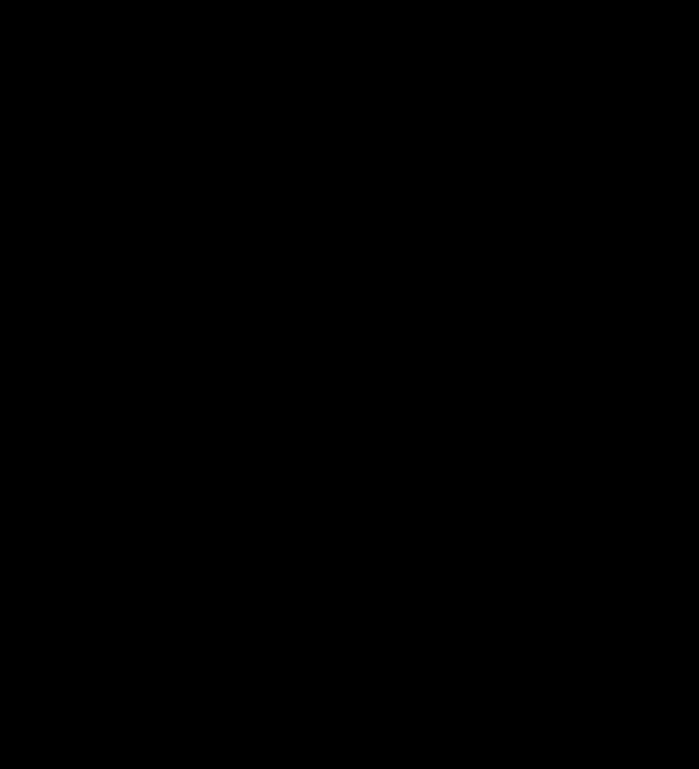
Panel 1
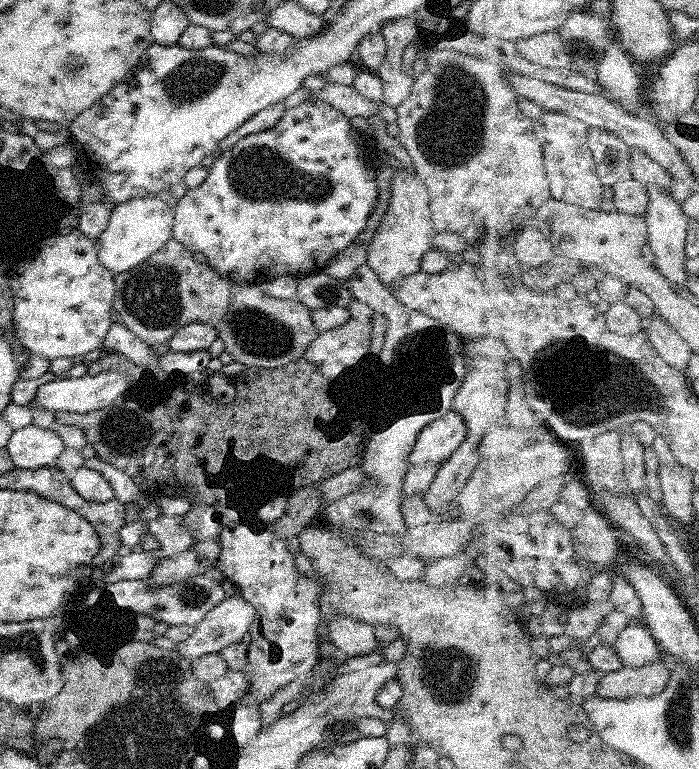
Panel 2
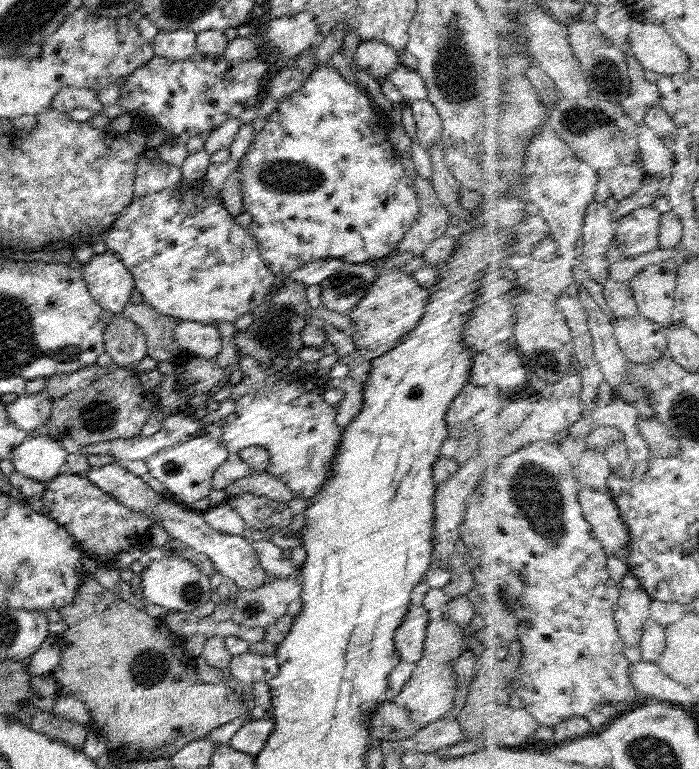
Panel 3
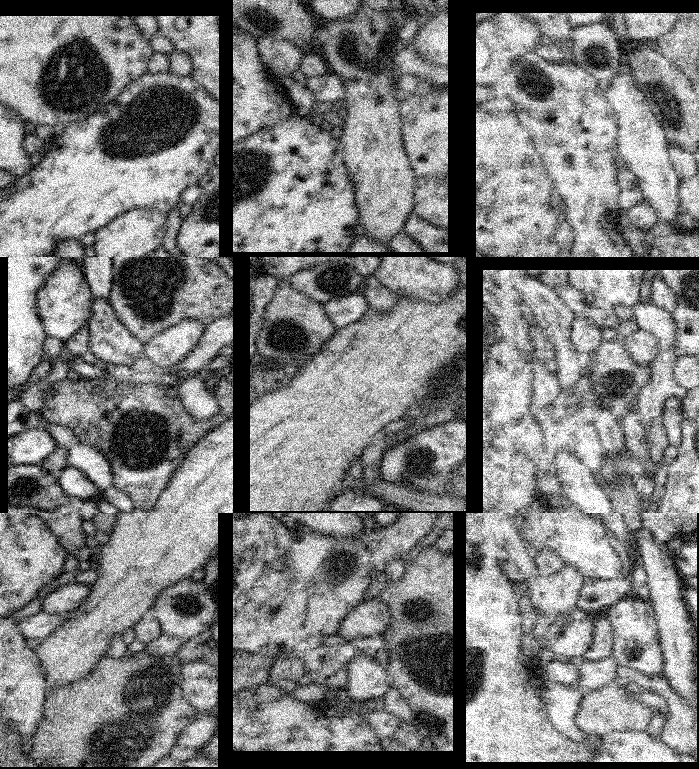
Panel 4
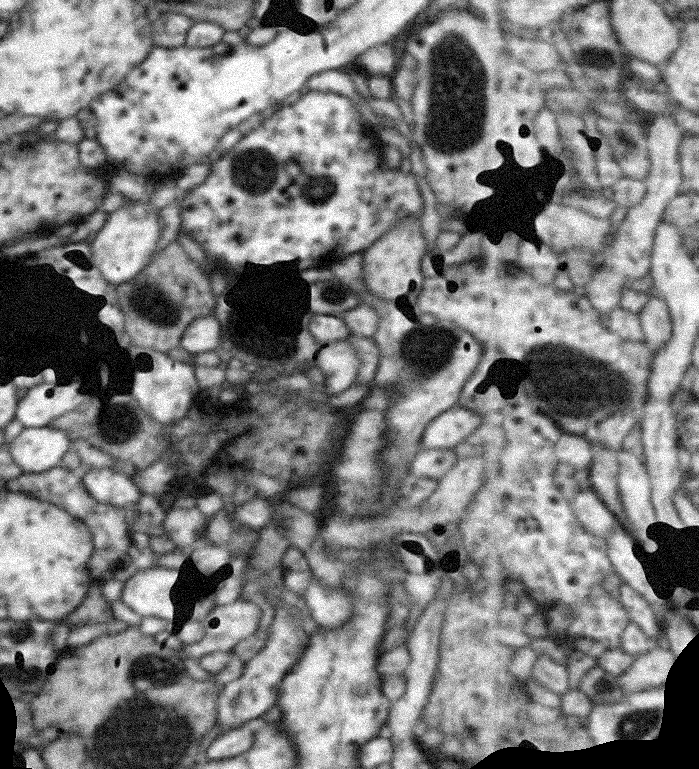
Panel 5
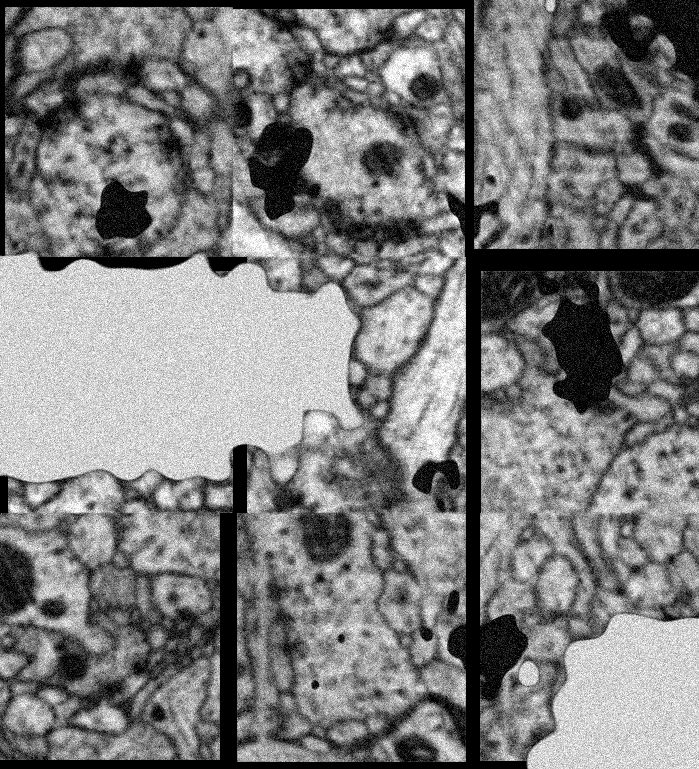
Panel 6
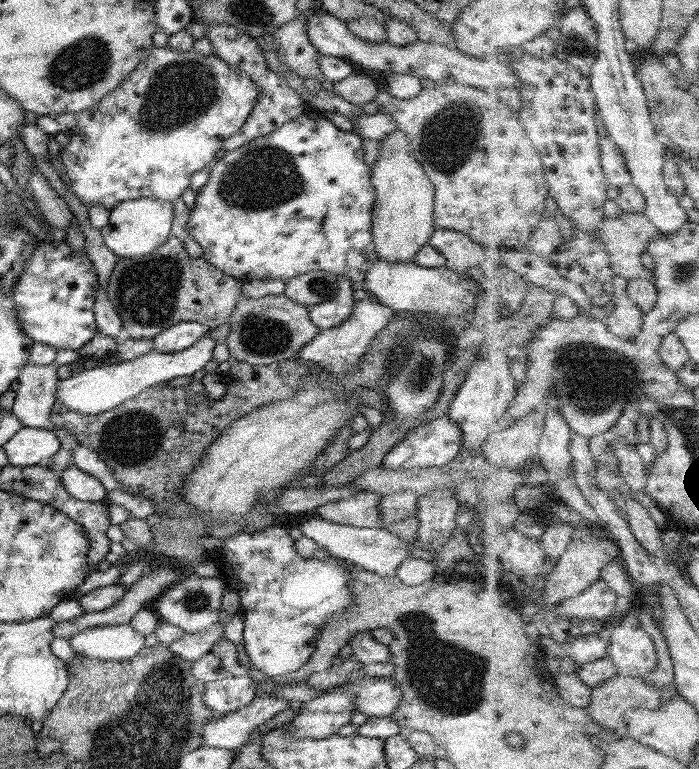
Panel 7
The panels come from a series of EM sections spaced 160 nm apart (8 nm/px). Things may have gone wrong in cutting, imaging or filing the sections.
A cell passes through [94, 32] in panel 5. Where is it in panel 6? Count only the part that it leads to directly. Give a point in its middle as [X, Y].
[487, 364]

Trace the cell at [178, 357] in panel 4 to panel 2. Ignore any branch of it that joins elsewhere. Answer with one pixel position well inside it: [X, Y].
[194, 337]

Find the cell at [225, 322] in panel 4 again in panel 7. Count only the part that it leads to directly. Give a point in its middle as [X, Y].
[92, 391]

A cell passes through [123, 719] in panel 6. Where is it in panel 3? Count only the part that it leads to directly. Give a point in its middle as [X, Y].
[232, 556]

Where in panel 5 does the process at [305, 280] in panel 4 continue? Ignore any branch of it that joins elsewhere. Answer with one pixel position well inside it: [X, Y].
[328, 297]

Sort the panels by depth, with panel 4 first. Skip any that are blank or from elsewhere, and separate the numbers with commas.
4, 7, 2, 5, 3, 6

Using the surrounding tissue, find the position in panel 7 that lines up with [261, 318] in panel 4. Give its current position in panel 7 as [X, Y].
[244, 320]

